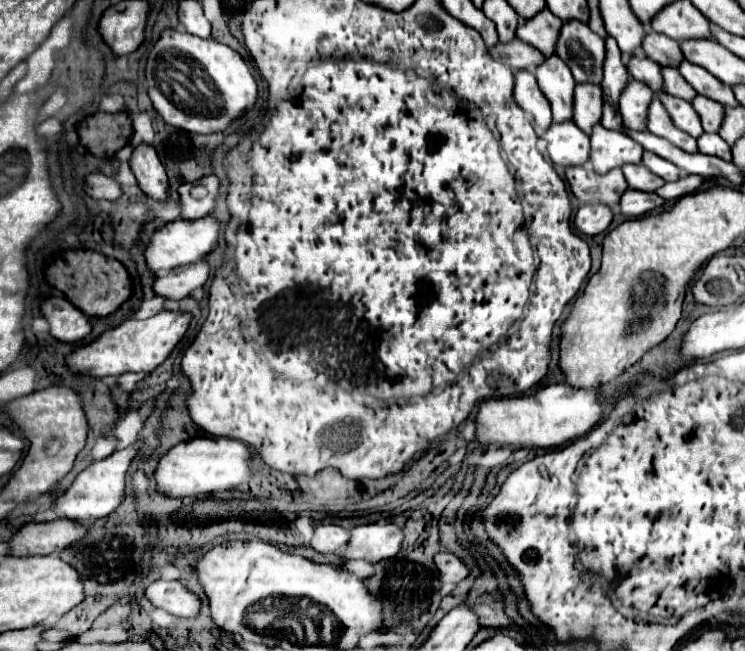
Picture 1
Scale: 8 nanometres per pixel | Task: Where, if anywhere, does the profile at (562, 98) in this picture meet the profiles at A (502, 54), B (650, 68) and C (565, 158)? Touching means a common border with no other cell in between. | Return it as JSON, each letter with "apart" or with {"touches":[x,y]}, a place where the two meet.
{"A":{"touches":[539,65]},"B":"apart","C":{"touches":[561,122]}}

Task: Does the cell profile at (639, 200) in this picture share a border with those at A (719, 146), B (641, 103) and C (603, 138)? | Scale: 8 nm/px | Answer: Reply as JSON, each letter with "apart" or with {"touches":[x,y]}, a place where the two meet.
{"A":"apart","B":"apart","C":"apart"}

